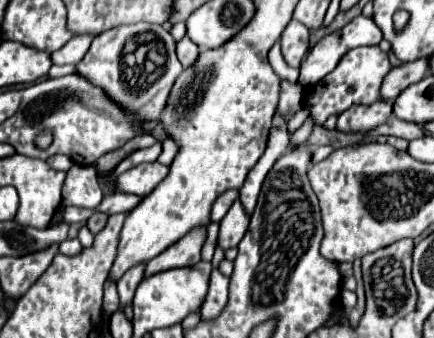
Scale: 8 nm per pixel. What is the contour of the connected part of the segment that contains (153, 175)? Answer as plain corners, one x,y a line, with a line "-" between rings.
158,161
142,163
142,165
122,173
116,179
118,181
118,191
146,197
148,193
152,193
152,189
156,189
156,185
160,185
160,181
166,179
168,171
170,171
168,165
162,165

